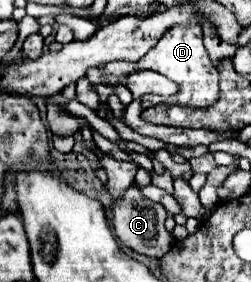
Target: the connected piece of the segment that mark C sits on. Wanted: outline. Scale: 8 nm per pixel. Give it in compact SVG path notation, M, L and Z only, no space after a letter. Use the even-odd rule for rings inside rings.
M133 184L125 190L125 194L121 198L113 198L113 206L111 206L111 212L113 212L113 228L115 228L115 234L117 238L133 248L135 252L139 254L145 254L145 256L153 256L153 258L161 258L165 252L171 250L173 246L173 236L165 230L165 218L167 218L167 210L163 208L163 204L157 204L157 202L151 202L149 198L145 198L141 194L141 190Z

